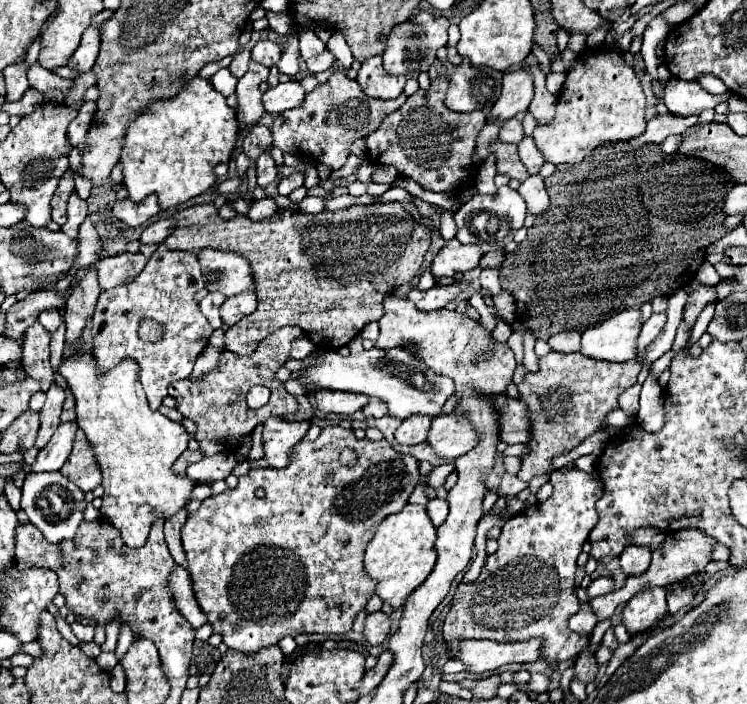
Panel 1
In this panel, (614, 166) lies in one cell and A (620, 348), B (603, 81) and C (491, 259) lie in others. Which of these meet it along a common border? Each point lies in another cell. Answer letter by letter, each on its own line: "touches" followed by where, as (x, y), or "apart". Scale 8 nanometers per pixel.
A: touches (610, 316)
B: touches (593, 149)
C: touches (502, 260)

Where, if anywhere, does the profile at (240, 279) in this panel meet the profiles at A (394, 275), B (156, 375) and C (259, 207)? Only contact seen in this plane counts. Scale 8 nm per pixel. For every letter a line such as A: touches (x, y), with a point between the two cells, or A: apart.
A: touches (239, 256)
B: touches (200, 269)
C: apart

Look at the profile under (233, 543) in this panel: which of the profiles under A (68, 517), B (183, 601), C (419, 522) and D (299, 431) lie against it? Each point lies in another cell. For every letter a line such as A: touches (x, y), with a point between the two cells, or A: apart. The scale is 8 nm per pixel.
A: apart
B: touches (194, 595)
C: touches (370, 541)
D: touches (288, 458)

